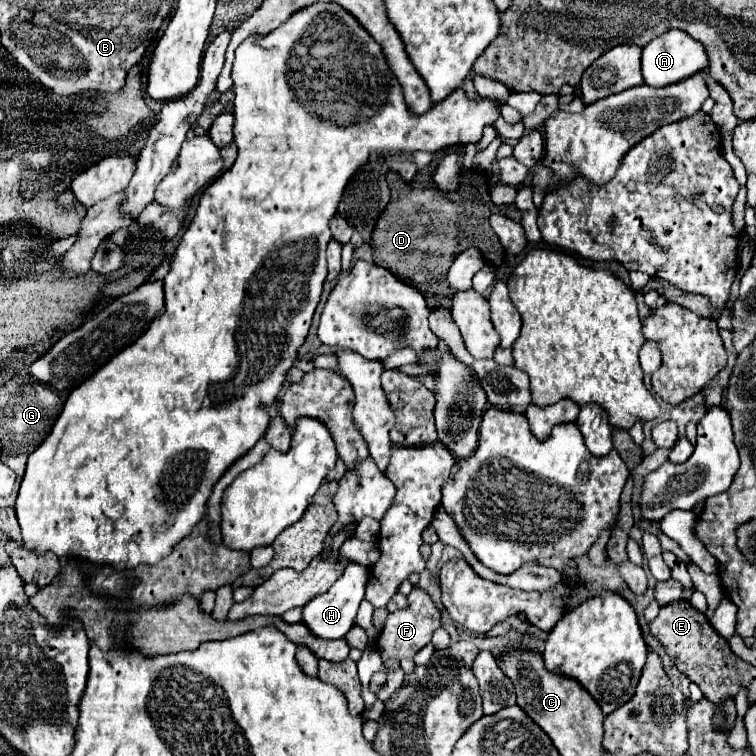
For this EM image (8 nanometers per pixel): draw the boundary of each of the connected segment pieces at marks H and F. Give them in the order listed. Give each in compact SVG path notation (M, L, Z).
M350 563L342 577L324 593L324 595L318 595L312 599L312 605L310 601L304 605L302 609L302 623L310 629L312 635L320 637L320 639L326 639L326 641L334 641L334 639L342 639L350 627L354 625L354 617L358 613L358 605L360 601L364 599L364 589L366 589L366 583L368 583L368 569L358 565L358 563Z
M414 587L412 593L408 595L408 603L410 603L408 609L400 609L388 615L386 627L378 637L378 649L384 661L390 657L396 661L412 659L432 639L432 633L440 627L440 611L436 609L436 605L432 603L432 599L426 595L424 589Z

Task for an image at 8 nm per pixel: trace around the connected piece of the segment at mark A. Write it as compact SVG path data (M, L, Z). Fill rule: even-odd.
M678 29L658 35L642 49L642 75L644 75L644 83L650 87L666 87L666 85L684 81L686 77L692 77L704 71L706 67L708 67L708 57L704 47L688 33Z

